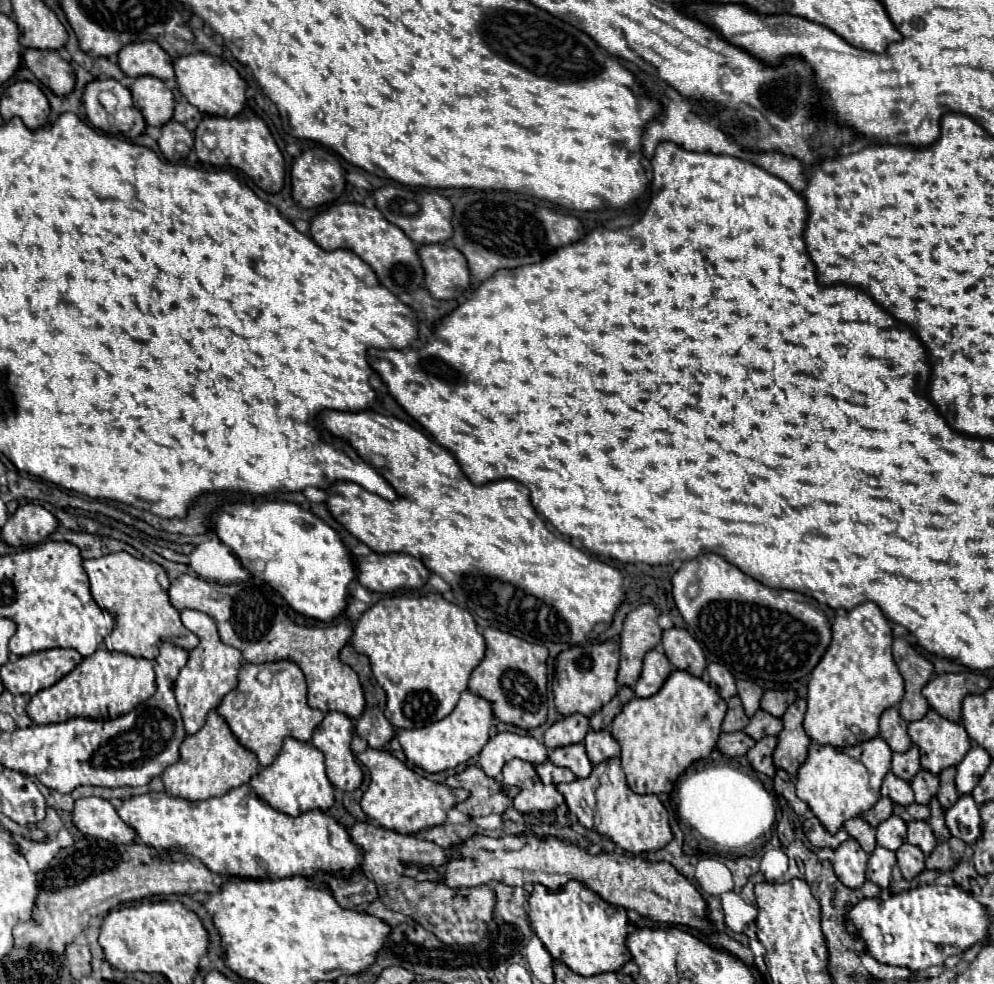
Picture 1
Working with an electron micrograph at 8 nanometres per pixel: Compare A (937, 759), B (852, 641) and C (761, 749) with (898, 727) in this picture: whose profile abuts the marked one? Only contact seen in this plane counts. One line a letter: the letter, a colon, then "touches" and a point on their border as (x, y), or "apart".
A: touches (908, 734)
B: touches (880, 716)
C: apart

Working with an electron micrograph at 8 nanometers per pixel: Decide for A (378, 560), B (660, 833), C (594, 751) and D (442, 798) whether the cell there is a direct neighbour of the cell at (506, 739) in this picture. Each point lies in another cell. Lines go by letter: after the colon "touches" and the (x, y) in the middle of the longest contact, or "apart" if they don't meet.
A: apart
B: touches (541, 763)
C: apart
D: apart

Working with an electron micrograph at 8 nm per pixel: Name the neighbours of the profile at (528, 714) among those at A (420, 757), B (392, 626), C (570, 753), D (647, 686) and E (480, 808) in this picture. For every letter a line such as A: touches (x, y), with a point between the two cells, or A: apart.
A: touches (486, 701)
B: touches (480, 660)
C: apart
D: apart
E: apart

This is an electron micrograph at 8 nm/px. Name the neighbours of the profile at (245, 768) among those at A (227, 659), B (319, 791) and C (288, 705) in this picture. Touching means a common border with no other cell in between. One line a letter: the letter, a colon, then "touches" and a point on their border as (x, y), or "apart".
A: touches (204, 723)
B: touches (254, 774)
C: touches (236, 738)

